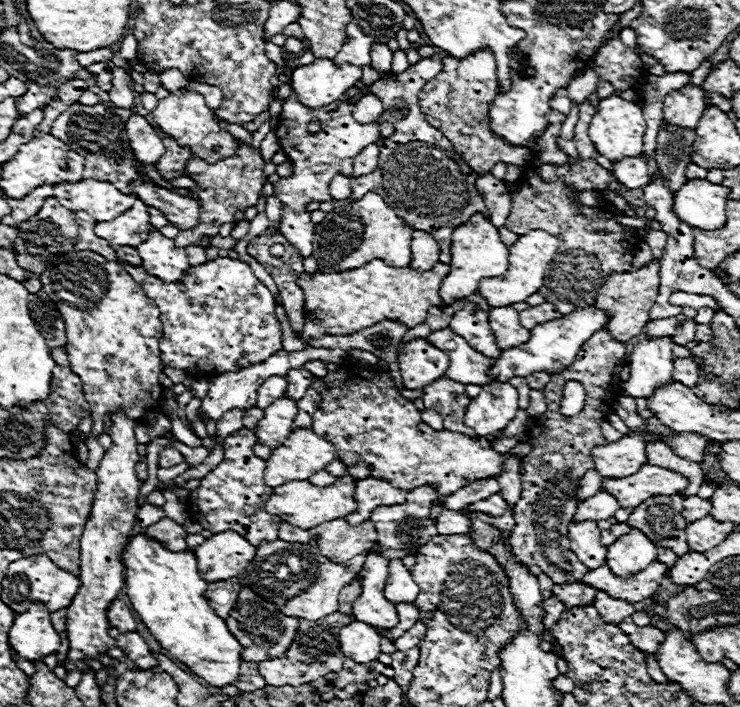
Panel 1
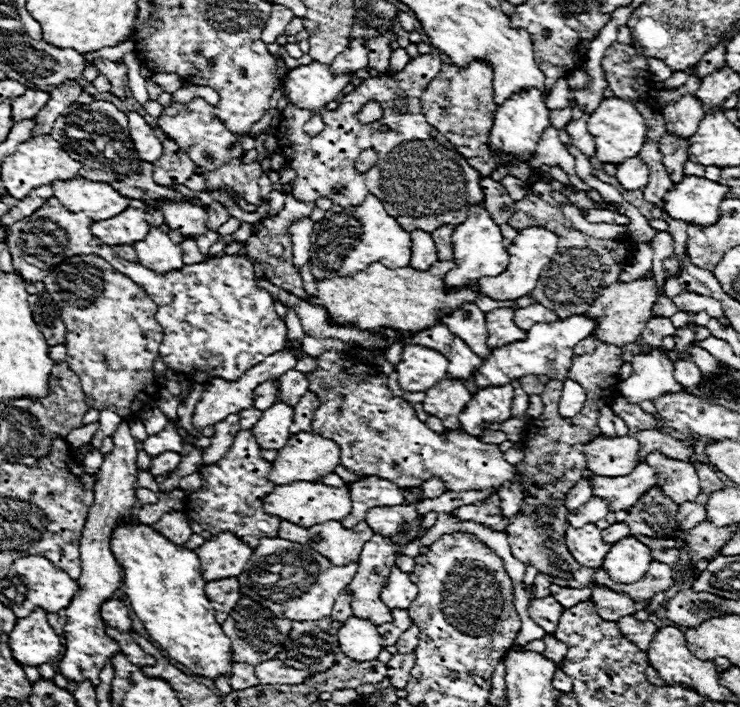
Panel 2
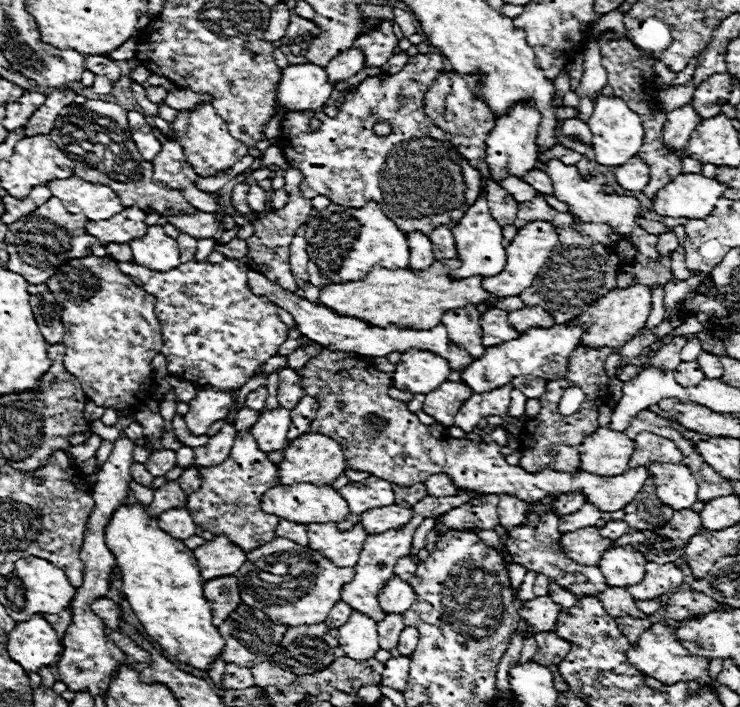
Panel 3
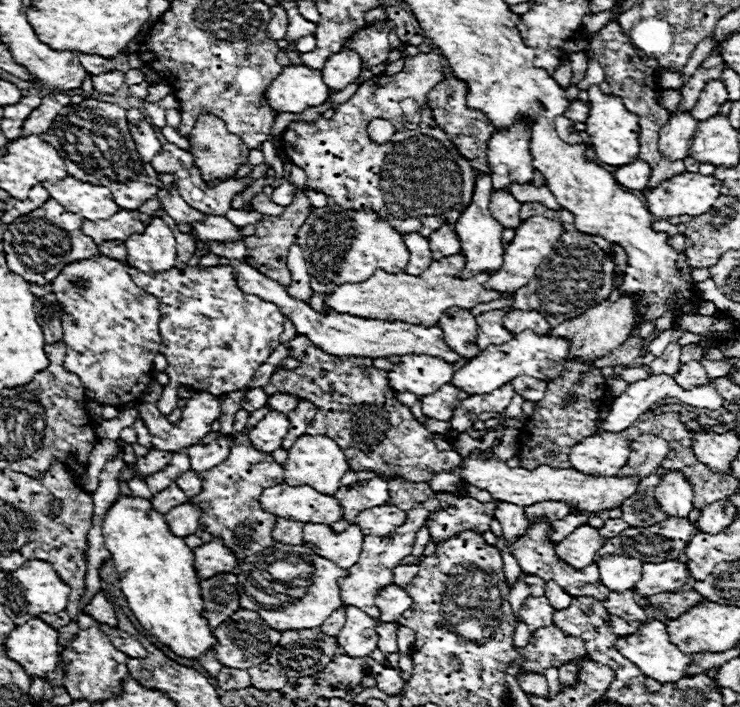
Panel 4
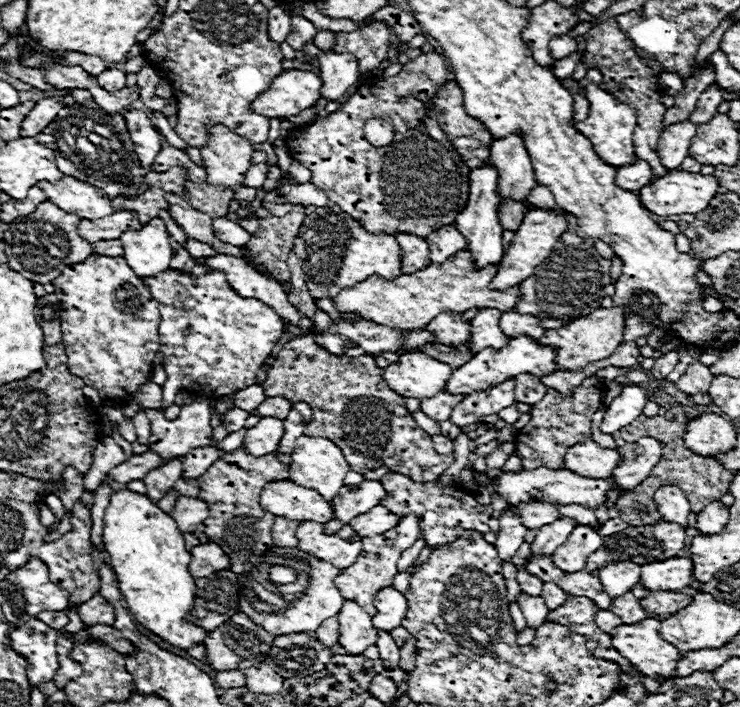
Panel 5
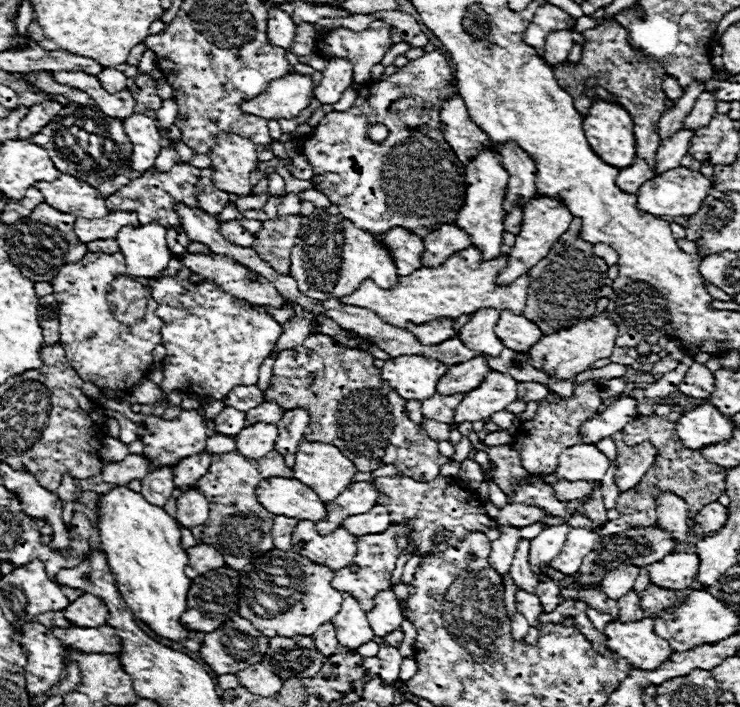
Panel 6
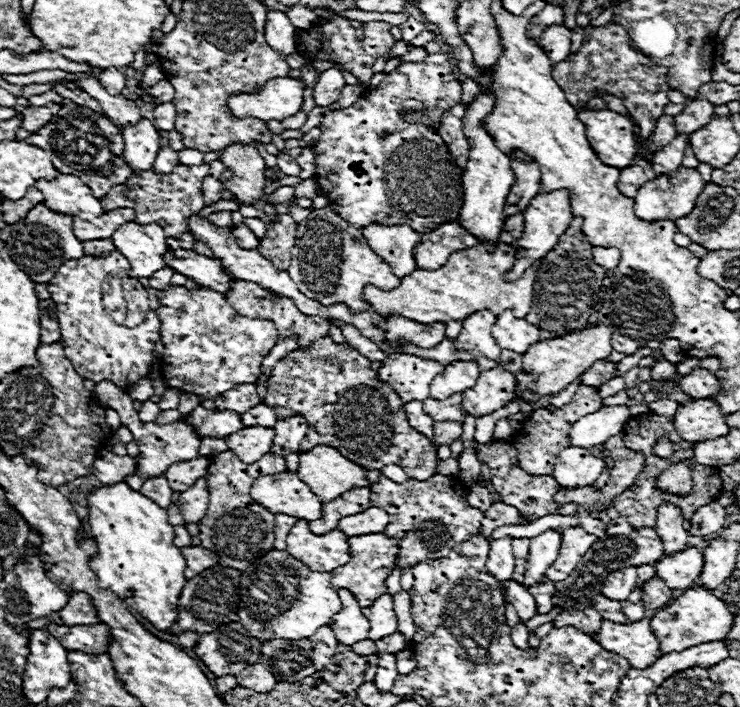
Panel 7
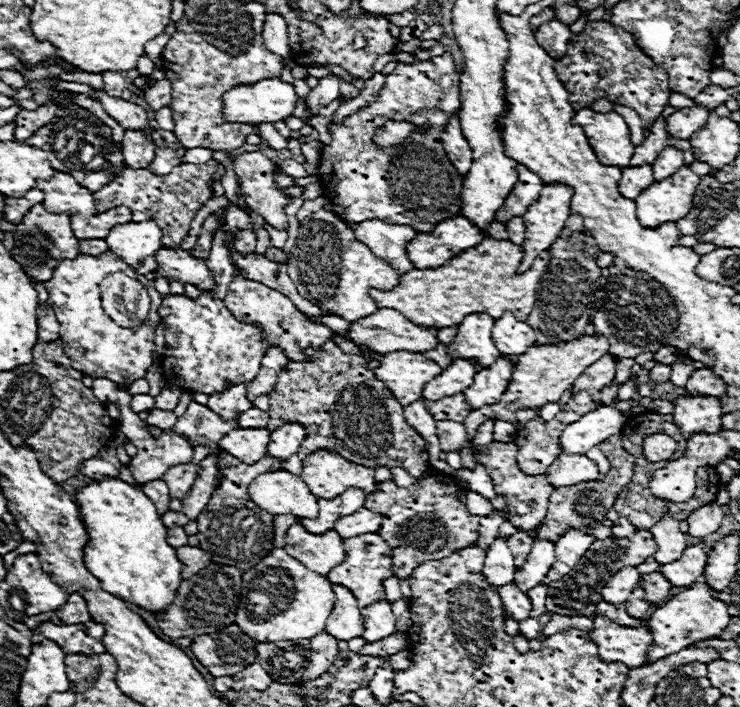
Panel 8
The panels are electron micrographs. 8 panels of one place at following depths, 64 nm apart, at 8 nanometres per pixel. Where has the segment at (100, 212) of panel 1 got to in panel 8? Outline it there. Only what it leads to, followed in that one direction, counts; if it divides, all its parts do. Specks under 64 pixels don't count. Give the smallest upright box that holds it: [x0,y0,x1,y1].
[36,172,98,216]

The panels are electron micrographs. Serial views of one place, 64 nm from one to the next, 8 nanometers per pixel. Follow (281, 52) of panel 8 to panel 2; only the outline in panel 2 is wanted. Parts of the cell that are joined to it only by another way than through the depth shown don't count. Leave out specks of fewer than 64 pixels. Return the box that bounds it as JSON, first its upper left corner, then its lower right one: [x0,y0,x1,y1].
[262,4,294,44]

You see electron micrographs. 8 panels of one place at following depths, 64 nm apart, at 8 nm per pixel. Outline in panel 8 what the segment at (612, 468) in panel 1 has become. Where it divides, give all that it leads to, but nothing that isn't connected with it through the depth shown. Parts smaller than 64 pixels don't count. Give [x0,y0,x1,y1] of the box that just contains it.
[546,454,598,488]

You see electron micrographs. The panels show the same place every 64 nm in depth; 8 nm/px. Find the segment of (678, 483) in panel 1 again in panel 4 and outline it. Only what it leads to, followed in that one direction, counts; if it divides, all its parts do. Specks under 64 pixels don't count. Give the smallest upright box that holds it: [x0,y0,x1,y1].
[264,336,640,512]

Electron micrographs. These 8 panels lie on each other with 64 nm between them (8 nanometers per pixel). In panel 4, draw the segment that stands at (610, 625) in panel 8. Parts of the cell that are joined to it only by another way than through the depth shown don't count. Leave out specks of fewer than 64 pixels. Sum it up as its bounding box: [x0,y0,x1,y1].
[616,620,692,682]

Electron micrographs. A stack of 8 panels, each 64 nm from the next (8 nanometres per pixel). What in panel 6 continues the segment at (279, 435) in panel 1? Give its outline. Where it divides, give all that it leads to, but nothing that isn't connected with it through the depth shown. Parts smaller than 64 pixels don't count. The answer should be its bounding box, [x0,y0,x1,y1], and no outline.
[234,422,278,460]

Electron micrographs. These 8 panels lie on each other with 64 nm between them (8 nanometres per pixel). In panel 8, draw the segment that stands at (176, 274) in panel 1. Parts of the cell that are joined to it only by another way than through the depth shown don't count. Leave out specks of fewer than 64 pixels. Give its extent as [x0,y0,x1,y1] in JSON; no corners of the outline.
[104,222,162,276]

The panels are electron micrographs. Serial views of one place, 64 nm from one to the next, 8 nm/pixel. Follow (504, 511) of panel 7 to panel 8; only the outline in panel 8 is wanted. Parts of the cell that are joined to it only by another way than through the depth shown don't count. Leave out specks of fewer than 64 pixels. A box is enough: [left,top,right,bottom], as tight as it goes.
[476,512,506,548]

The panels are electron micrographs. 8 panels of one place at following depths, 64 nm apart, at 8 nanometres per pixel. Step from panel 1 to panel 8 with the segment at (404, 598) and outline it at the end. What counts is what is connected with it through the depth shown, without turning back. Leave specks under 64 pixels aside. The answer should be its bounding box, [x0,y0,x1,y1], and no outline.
[362,600,396,642]

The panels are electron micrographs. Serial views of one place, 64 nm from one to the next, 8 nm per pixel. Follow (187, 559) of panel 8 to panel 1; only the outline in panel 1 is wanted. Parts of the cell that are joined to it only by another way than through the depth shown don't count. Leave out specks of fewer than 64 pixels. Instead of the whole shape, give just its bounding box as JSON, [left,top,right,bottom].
[194,530,256,580]

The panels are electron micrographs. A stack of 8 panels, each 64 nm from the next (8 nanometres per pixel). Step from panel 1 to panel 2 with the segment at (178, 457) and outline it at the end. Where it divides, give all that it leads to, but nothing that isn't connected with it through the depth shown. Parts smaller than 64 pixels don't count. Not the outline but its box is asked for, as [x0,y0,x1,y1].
[150,452,180,476]

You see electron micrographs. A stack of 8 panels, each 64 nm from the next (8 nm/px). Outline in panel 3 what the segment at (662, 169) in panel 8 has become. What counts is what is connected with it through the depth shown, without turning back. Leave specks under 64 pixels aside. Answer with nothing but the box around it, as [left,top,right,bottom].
[662,104,700,154]

